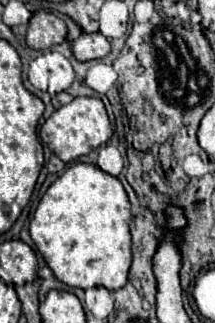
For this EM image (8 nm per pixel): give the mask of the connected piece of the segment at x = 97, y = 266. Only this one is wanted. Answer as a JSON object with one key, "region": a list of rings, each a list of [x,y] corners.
{"region":[[[75,162],[70,165],[44,193],[40,199],[34,219],[30,221],[29,233],[32,241],[36,243],[38,251],[42,253],[48,267],[54,275],[70,287],[106,287],[106,289],[120,289],[126,285],[128,269],[132,263],[132,249],[130,249],[130,201],[122,187],[122,183],[104,173],[100,167],[90,163]]]}

